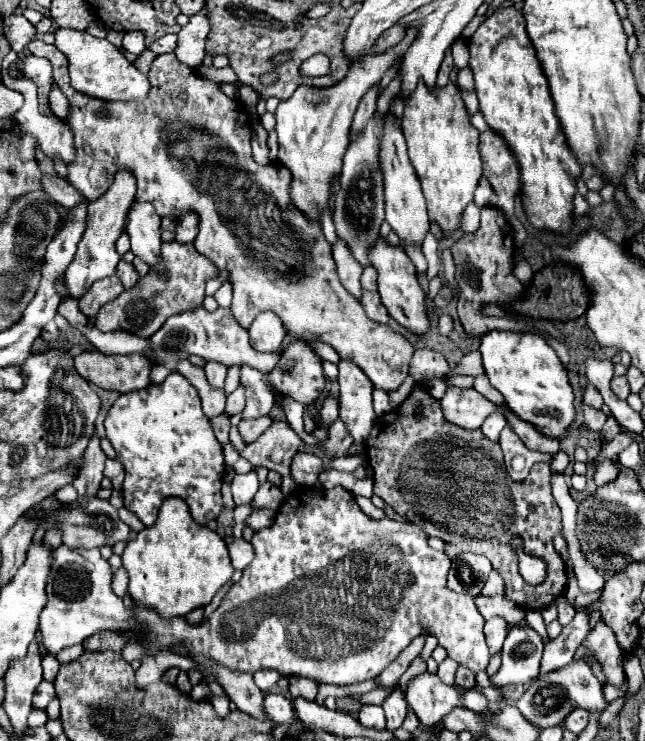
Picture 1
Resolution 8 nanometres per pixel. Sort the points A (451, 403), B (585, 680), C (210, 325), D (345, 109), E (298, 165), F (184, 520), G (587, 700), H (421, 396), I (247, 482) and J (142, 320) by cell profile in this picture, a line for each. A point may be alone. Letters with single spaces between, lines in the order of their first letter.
A
B G
C
D E
F
H
I
J

